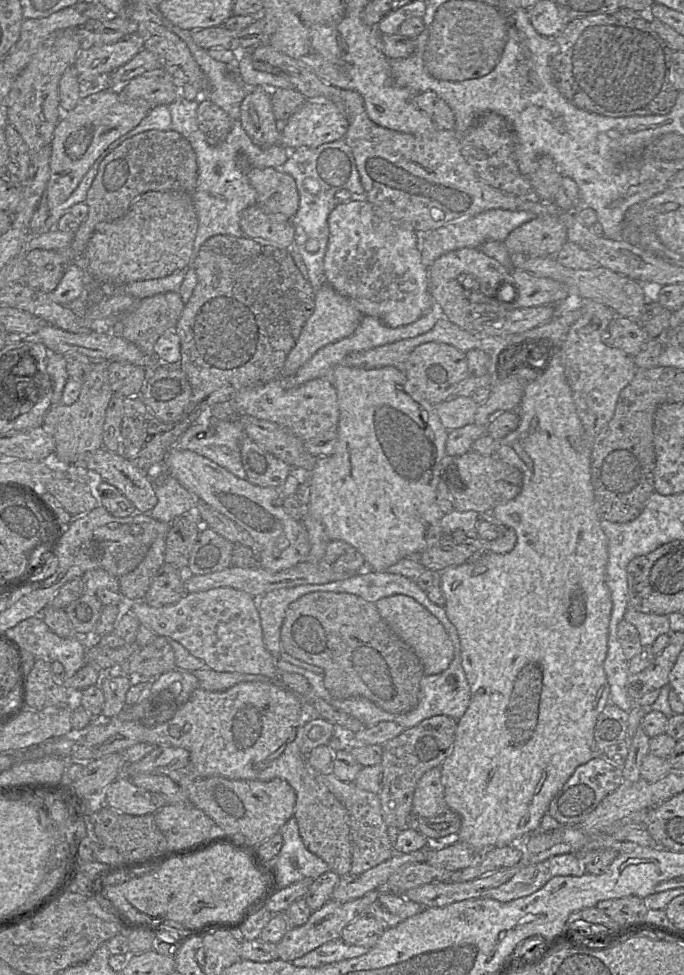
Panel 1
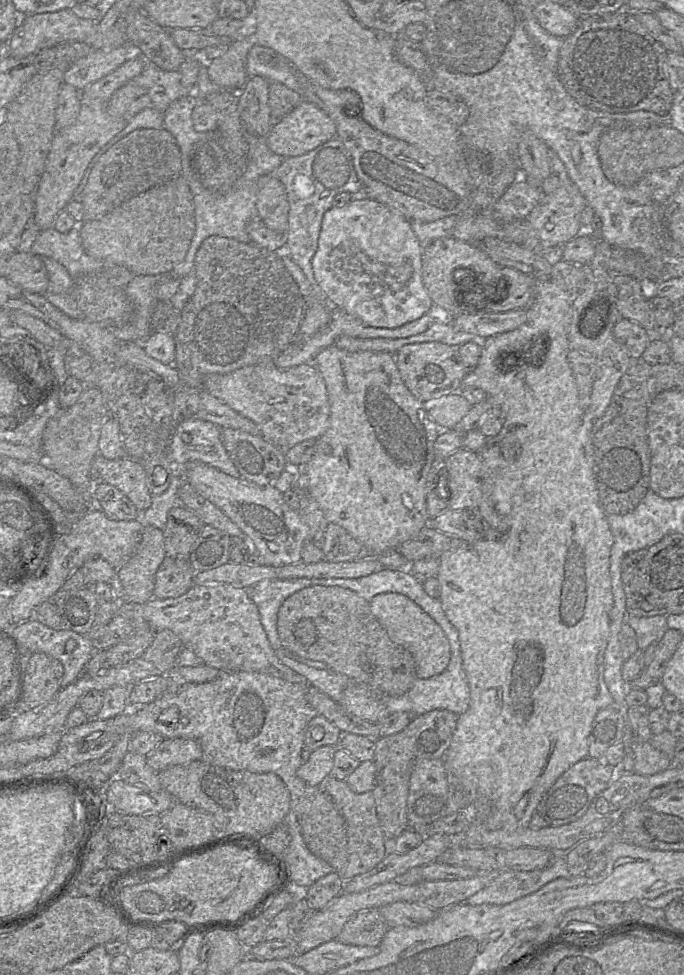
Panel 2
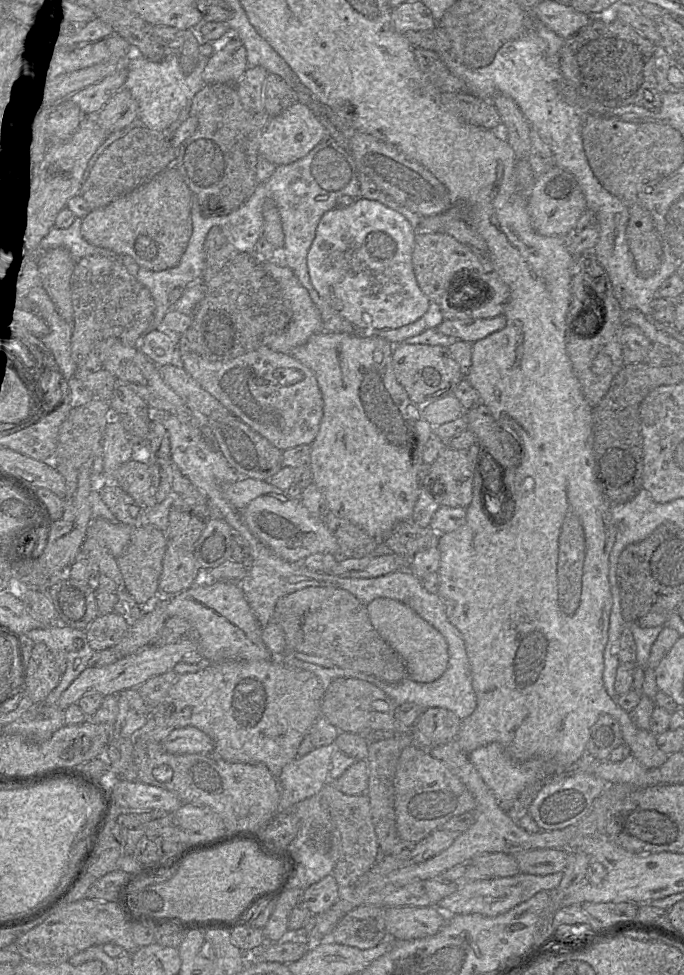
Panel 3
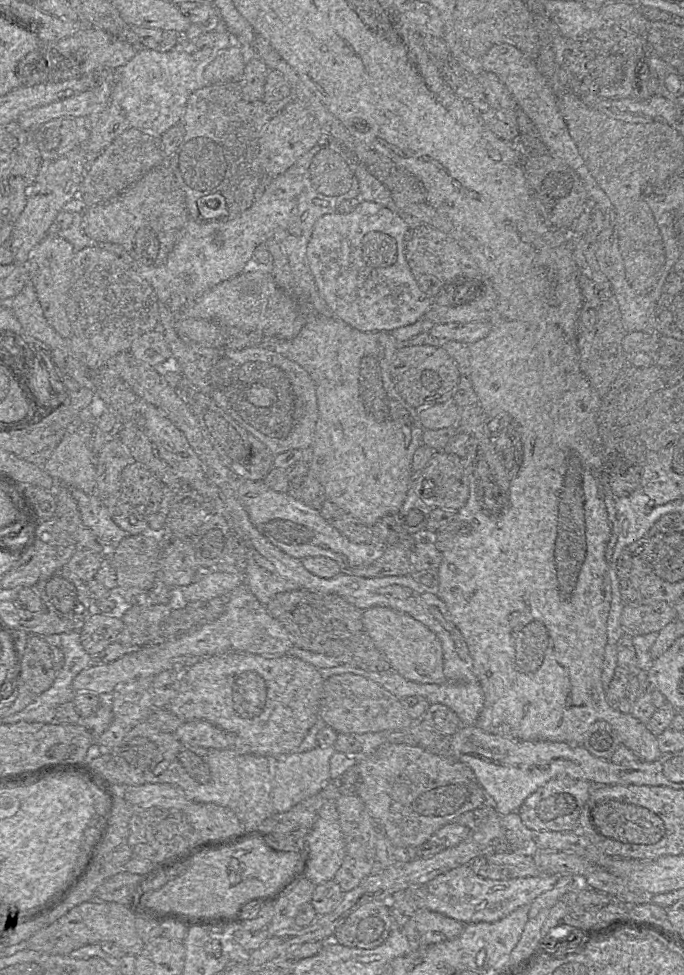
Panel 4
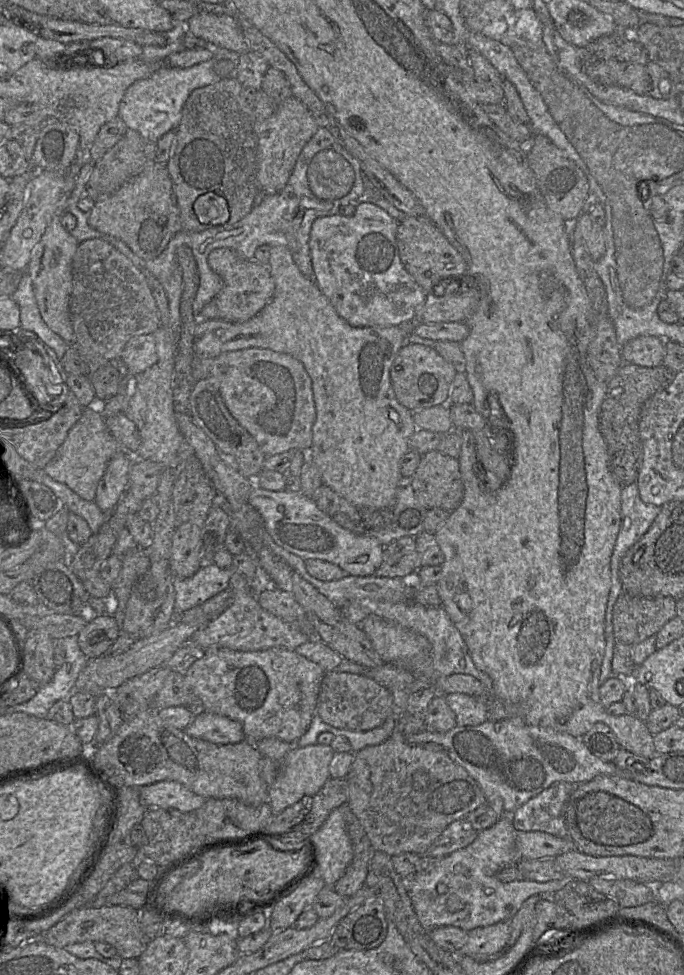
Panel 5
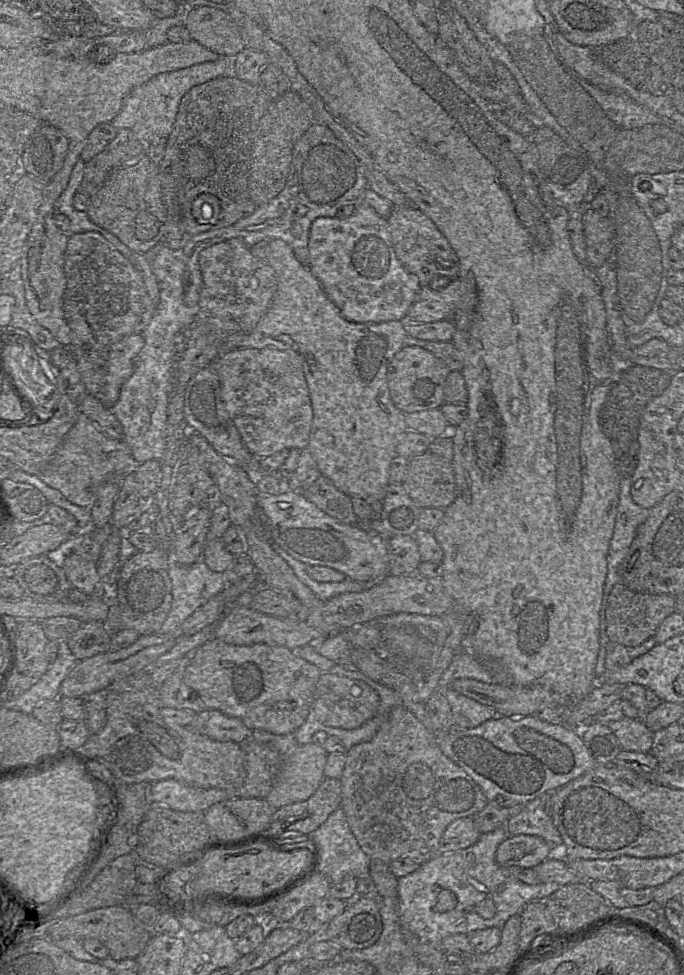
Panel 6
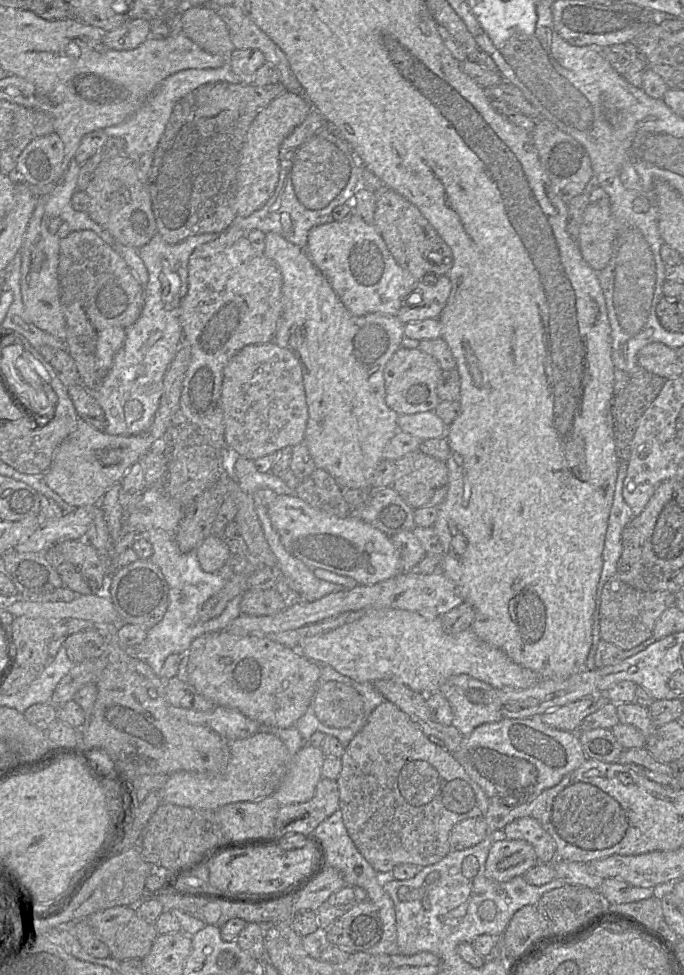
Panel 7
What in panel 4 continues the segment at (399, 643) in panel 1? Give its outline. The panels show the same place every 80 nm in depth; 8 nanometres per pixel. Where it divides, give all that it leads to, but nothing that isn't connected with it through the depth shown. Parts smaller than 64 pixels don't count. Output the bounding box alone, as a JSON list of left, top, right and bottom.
[265,590,391,671]

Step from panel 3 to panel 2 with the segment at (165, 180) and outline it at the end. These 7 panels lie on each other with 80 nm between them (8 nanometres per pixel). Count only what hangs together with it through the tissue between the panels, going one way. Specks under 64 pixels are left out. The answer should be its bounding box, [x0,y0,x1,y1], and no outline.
[79,175,195,275]

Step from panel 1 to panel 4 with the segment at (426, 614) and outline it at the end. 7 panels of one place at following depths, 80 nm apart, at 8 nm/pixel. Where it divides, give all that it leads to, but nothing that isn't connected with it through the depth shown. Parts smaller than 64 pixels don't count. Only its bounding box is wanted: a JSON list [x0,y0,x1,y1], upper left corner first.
[362,606,446,684]

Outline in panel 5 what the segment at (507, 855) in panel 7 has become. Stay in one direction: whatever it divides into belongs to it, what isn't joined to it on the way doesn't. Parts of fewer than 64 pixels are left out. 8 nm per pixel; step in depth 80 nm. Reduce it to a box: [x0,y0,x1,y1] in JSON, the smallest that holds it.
[516,831,574,859]

